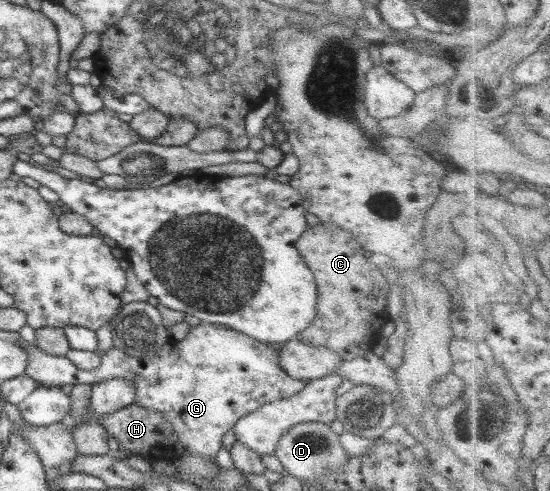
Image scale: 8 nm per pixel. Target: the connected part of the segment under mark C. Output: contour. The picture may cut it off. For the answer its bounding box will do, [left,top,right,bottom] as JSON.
[295,221,389,361]

